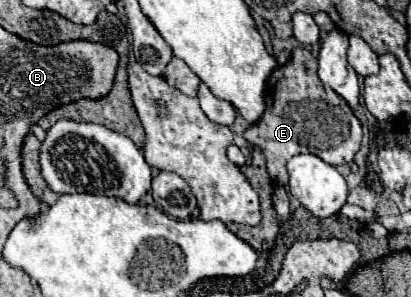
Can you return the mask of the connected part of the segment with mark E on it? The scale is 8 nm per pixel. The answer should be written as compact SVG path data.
M304 48L292 50L292 58L278 66L266 86L266 110L256 124L244 130L244 138L250 146L262 148L266 156L266 168L276 184L288 182L286 164L292 156L300 152L310 152L320 156L332 166L350 164L354 154L360 150L362 126L354 116L352 108L338 96L332 88L326 90L316 74L318 60Z

